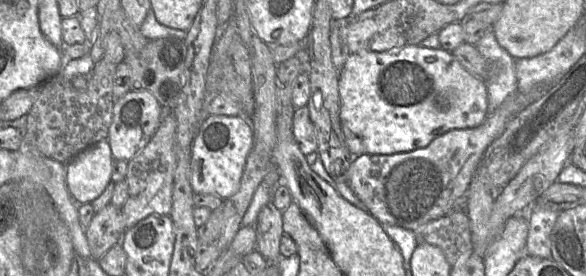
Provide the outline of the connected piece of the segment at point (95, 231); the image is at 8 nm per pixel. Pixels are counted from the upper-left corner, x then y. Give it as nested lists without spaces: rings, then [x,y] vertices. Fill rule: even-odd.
[[[112,203],[94,214],[85,230],[92,258],[99,260],[109,249],[120,243],[124,233],[122,209]]]

